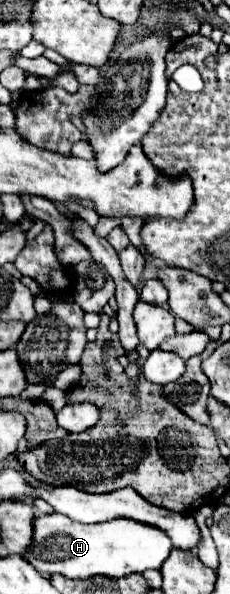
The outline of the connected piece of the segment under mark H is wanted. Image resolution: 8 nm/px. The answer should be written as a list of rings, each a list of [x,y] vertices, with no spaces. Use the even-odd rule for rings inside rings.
[[[48,514],[42,516],[36,526],[34,526],[34,540],[32,546],[28,548],[28,554],[24,556],[24,560],[28,560],[42,576],[48,574],[64,574],[68,578],[94,578],[94,576],[106,576],[106,578],[124,578],[128,574],[134,572],[144,572],[148,568],[158,570],[162,566],[162,562],[168,558],[170,550],[172,550],[172,542],[166,536],[166,532],[162,532],[156,526],[132,520],[132,518],[114,518],[114,520],[106,520],[100,524],[80,524],[80,522],[72,522],[68,516],[64,514]]]

